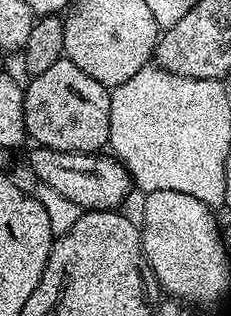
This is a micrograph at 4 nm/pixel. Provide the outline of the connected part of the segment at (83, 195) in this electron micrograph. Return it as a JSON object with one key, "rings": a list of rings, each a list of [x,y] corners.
{"rings":[[[32,147],[28,153],[28,165],[32,168],[32,173],[37,178],[39,184],[50,187],[50,191],[58,191],[58,195],[63,195],[65,199],[70,199],[81,211],[89,209],[114,209],[119,210],[120,205],[128,197],[128,192],[133,192],[132,176],[128,173],[128,168],[117,161],[111,155],[98,153],[71,153],[70,151],[54,151],[43,147]]]}

